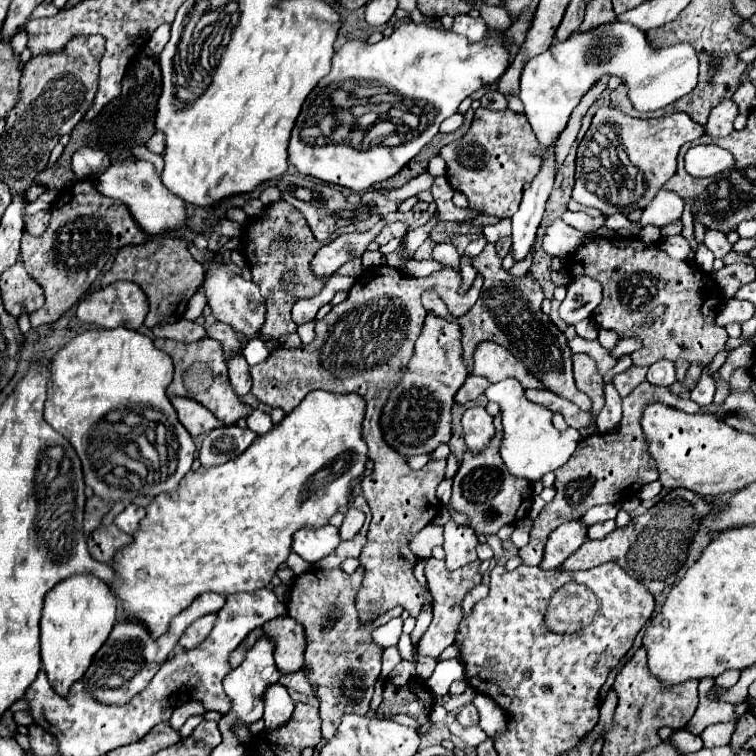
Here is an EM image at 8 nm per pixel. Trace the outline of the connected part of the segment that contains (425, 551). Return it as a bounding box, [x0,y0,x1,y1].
[411,525,443,555]

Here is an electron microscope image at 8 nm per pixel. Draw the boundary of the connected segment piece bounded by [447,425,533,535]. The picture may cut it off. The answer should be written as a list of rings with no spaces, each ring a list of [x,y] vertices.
[[[499,425],[495,437],[491,439],[491,445],[479,453],[479,457],[465,453],[461,467],[453,479],[453,495],[451,503],[447,507],[449,513],[457,511],[469,517],[469,525],[475,529],[477,535],[495,535],[503,525],[521,521],[529,507],[531,507],[531,481],[515,477],[507,471],[503,465],[503,459],[499,455],[499,445],[503,439],[503,427]]]

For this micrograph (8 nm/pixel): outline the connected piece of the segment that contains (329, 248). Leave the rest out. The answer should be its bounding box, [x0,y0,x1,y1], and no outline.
[313,219,385,277]

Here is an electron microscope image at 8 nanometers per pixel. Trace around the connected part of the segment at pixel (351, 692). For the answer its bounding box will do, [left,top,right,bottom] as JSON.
[287,565,403,741]

